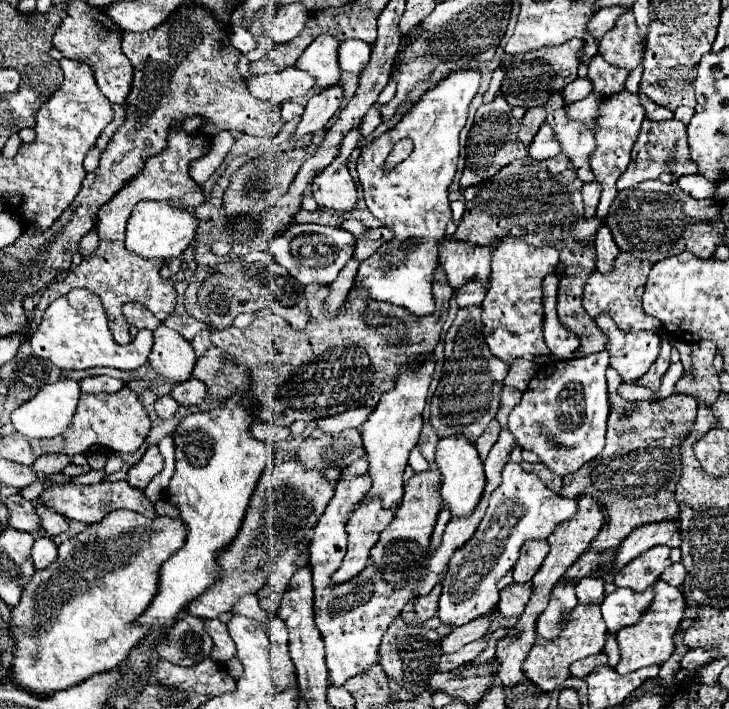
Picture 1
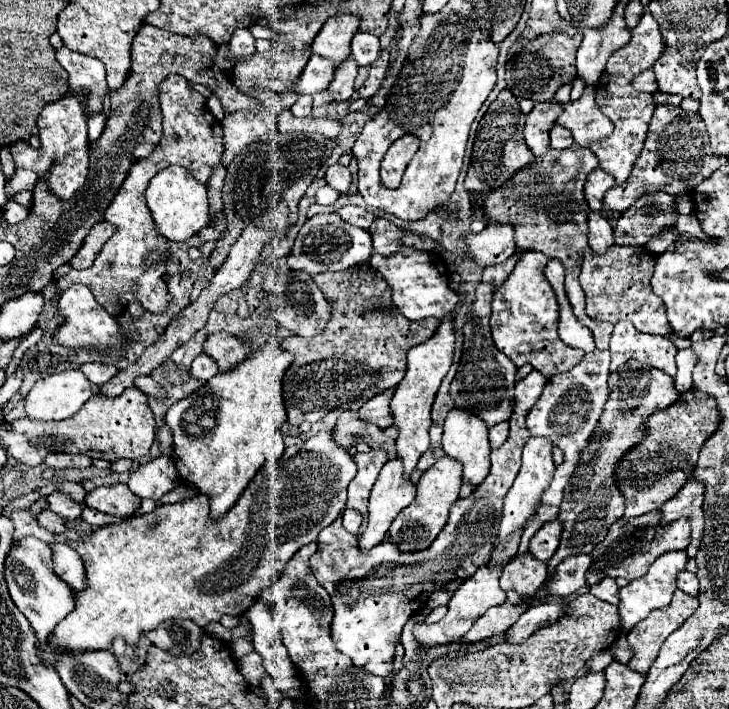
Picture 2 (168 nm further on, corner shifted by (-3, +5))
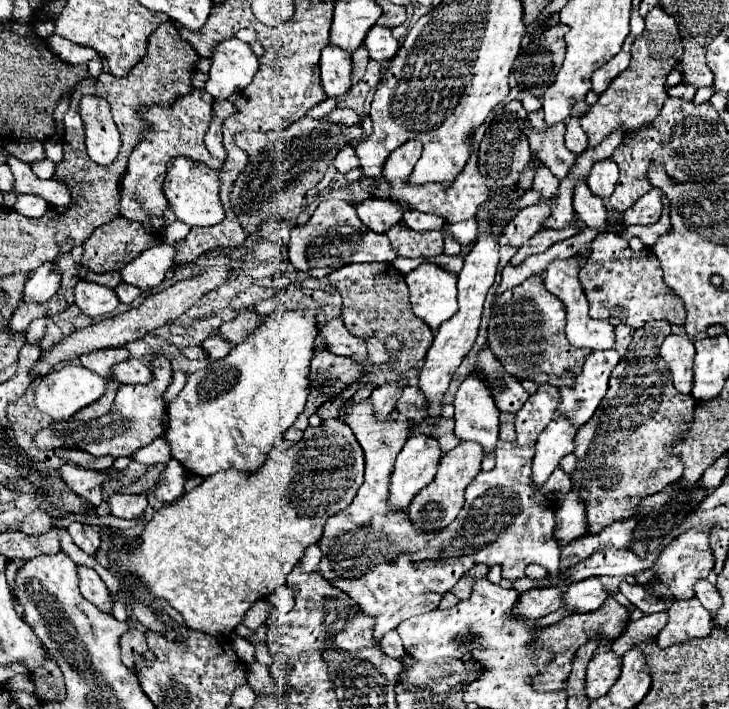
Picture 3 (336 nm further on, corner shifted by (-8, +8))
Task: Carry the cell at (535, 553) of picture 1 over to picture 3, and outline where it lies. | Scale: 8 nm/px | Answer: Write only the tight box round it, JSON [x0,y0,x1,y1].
[554,492,586,546]

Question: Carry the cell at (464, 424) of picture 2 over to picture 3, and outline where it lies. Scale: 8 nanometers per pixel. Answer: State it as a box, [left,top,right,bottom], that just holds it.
[454,374,498,452]

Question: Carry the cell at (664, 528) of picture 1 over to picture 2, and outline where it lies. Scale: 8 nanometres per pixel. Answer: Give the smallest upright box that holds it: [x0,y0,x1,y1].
[661,479,705,559]

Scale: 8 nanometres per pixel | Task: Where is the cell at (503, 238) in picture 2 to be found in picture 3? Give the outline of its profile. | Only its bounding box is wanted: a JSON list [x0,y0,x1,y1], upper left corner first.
[504,204,550,248]

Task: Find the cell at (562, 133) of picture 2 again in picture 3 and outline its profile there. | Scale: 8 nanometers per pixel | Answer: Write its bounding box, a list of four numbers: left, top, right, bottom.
[564,118,588,154]

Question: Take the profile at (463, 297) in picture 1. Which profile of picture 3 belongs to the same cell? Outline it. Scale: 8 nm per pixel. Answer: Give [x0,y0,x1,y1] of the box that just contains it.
[510,220,584,266]

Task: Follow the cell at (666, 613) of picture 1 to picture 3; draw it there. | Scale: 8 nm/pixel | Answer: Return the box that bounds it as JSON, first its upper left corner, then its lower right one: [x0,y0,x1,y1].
[656,598,712,648]

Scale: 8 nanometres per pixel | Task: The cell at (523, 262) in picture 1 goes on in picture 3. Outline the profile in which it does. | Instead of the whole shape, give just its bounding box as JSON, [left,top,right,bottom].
[488,274,588,388]

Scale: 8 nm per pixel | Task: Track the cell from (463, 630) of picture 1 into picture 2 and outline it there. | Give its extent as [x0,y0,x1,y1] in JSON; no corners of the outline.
[463,599,529,647]

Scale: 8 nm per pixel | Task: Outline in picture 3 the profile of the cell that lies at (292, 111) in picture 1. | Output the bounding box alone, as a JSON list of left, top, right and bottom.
[306,98,336,118]

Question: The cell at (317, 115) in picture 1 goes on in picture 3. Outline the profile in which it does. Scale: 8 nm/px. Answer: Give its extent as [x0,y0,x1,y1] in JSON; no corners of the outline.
[352,48,368,84]

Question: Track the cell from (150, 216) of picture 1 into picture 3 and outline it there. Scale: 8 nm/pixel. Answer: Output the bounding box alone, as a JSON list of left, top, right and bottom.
[164,158,224,226]

